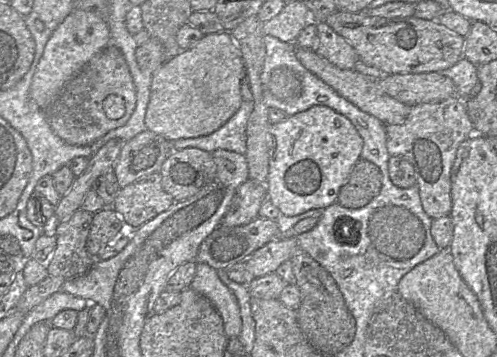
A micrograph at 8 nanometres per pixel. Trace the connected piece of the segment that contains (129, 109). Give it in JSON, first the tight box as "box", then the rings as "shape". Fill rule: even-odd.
{"box":[45,44,136,146],"shape":[[[110,44],[93,57],[62,88],[56,99],[45,110],[45,116],[52,131],[64,142],[86,146],[91,145],[109,131],[127,123],[136,106],[136,90],[122,51]]]}

